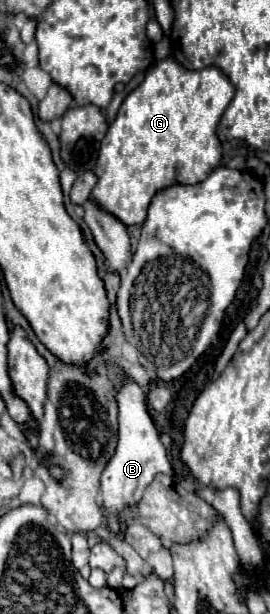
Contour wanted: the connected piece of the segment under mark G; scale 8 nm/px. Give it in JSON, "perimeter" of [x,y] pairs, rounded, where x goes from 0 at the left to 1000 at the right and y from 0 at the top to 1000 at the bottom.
{"perimeter":[[[641,94],[574,101],[552,111],[537,130],[470,153],[433,182],[433,192],[404,202],[404,215],[374,231],[374,248],[352,274],[367,293],[337,316],[344,326],[359,326],[374,339],[404,339],[404,345],[419,345],[470,368],[530,365],[544,352],[544,336],[581,306],[611,306],[611,300],[648,300],[656,293],[700,293],[700,300],[759,293],[774,274],[796,274],[819,264],[826,241],[804,225],[804,205],[863,156],[870,140],[804,107],[693,114]]]}

